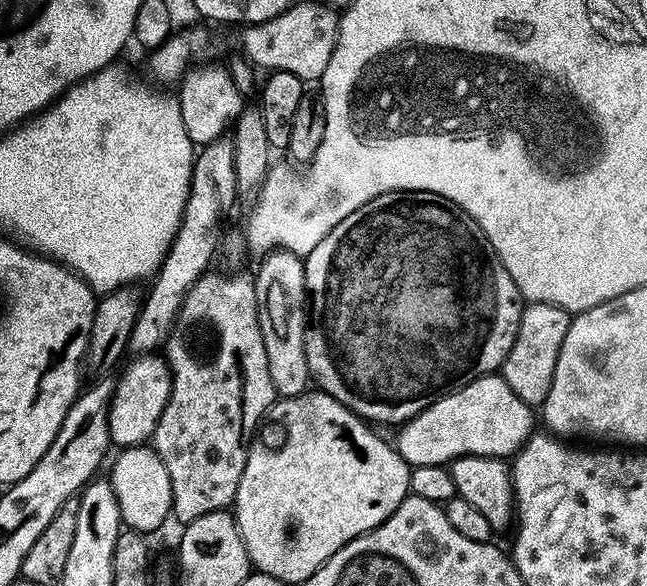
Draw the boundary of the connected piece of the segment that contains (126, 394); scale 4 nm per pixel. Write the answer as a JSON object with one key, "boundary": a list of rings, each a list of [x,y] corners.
{"boundary":[[[140,354],[124,368],[120,377],[115,377],[112,390],[112,401],[108,407],[108,429],[112,444],[120,448],[144,446],[156,435],[156,427],[162,418],[162,410],[166,410],[166,402],[172,393],[172,372],[168,369],[168,361],[160,354]]]}

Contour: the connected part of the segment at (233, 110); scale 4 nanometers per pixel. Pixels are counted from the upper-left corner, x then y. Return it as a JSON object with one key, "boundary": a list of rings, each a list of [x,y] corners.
{"boundary":[[[204,62],[189,68],[178,84],[182,126],[186,126],[186,134],[196,146],[221,139],[235,125],[240,117],[240,111],[246,107],[246,98],[238,92],[238,87],[234,86],[227,67],[220,65],[219,68],[212,63]]]}

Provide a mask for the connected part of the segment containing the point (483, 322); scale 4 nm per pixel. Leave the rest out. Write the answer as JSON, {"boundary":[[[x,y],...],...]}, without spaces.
{"boundary":[[[387,192],[366,202],[354,214],[342,218],[308,256],[303,257],[305,268],[305,286],[310,297],[310,323],[305,330],[305,354],[309,377],[315,387],[327,395],[332,395],[342,406],[346,406],[365,422],[378,424],[396,424],[403,426],[414,419],[422,410],[426,410],[435,400],[445,395],[449,389],[455,390],[488,373],[499,373],[504,359],[516,341],[520,329],[520,319],[525,310],[522,297],[514,278],[502,266],[494,246],[486,234],[450,198],[433,192]]]}

